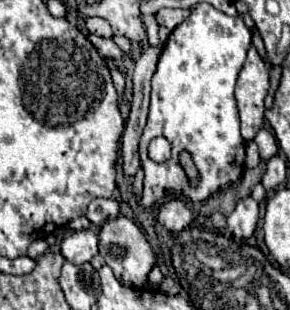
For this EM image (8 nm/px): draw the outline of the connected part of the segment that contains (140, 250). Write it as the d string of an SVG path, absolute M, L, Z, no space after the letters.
M125 216L103 222L103 226L99 230L99 254L105 258L107 266L113 270L113 274L119 282L123 282L127 286L135 286L135 288L139 288L143 284L143 280L147 278L149 270L155 264L155 256L151 252L149 242L143 236L143 232L139 230L139 226L133 220L125 218Z

